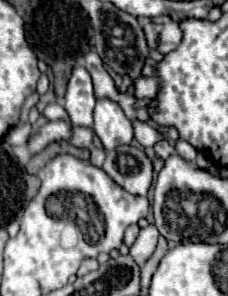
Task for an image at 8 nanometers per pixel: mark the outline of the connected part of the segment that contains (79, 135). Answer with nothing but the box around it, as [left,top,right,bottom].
[69,128,93,148]

